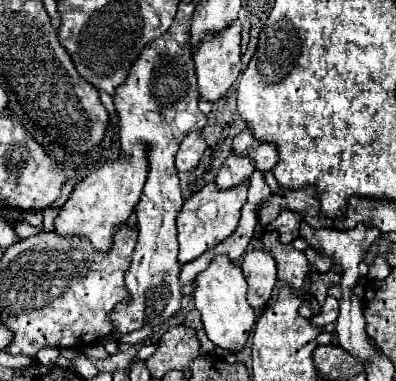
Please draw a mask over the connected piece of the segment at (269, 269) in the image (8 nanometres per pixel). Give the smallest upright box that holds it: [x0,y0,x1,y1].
[242,249,276,309]

